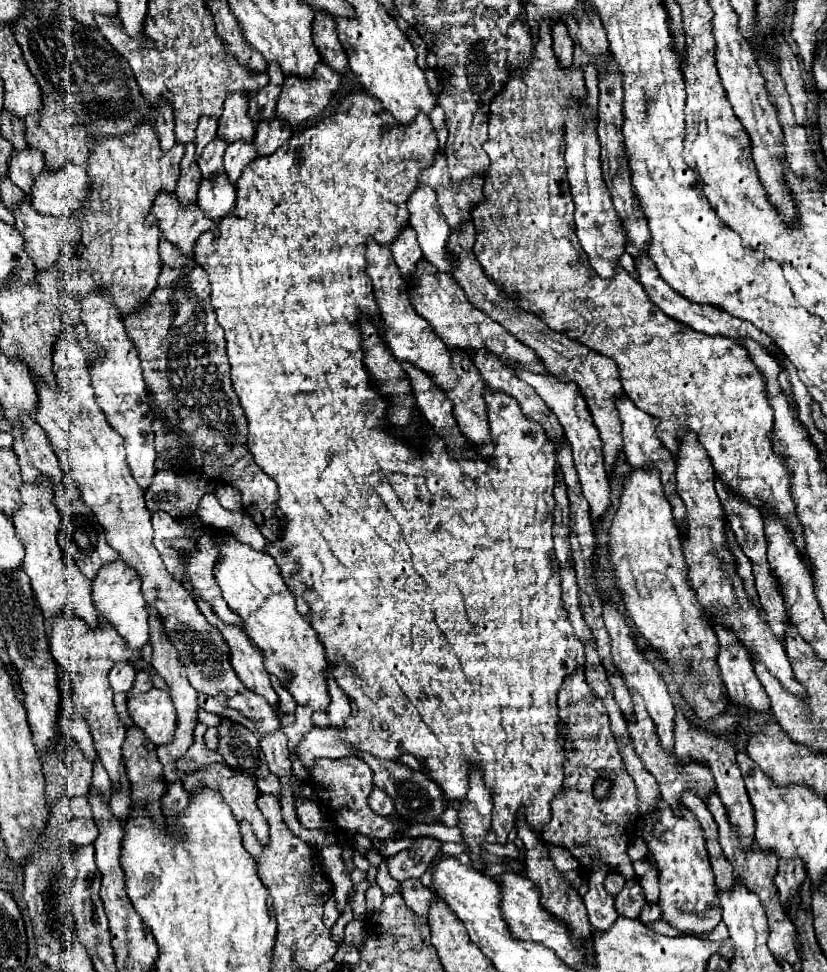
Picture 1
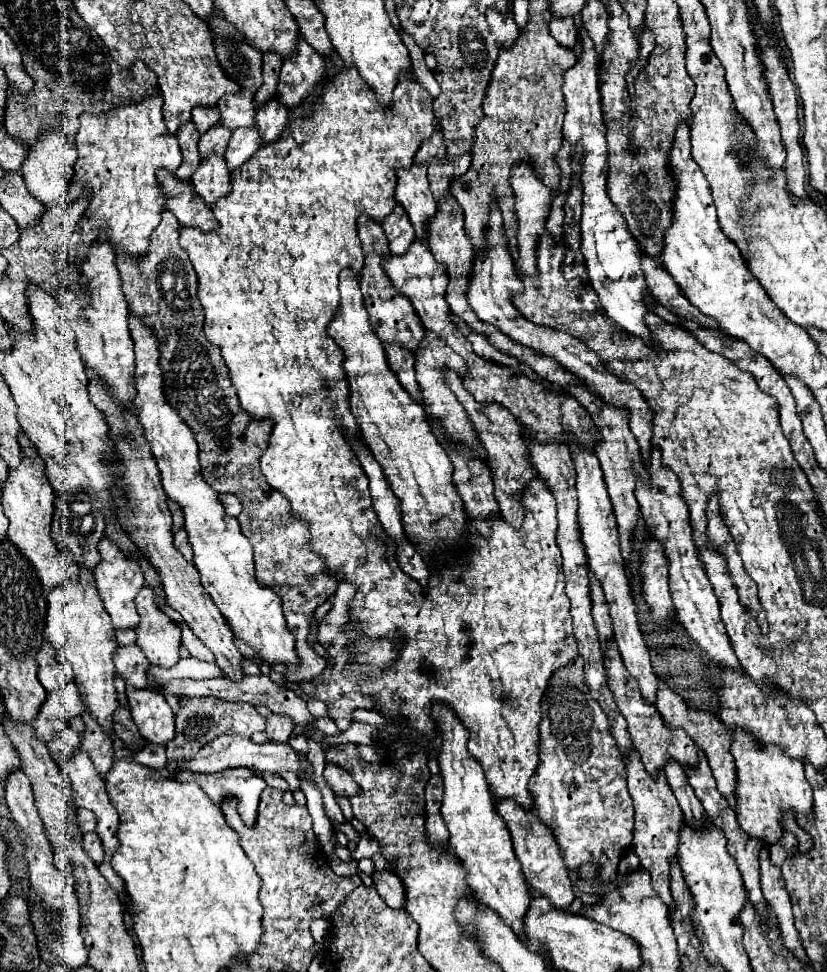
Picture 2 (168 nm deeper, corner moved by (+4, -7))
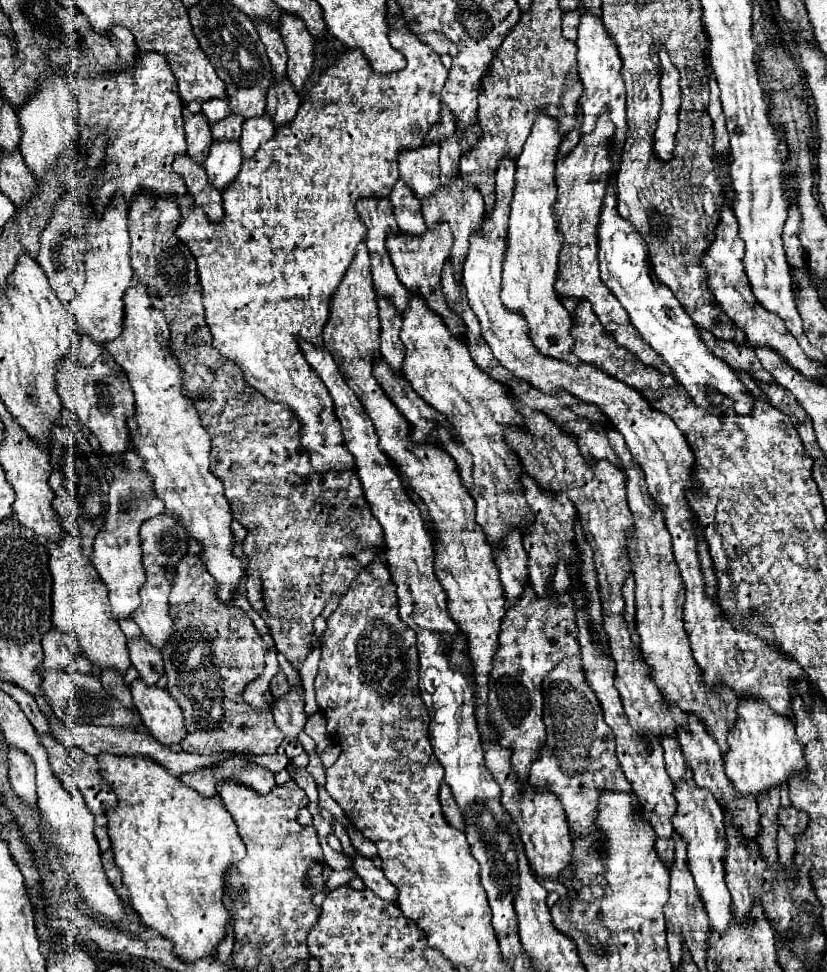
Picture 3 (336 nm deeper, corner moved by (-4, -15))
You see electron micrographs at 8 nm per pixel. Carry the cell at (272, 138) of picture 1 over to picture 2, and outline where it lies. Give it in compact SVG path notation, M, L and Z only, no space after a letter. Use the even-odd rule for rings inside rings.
M271 99L263 107L259 107L255 115L255 123L261 141L265 145L275 143L275 139L279 139L281 131L287 127L287 107L283 107L277 99Z

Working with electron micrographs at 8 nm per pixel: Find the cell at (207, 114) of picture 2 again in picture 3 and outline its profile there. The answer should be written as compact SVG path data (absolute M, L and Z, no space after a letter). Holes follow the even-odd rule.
M211 99L211 101L205 101L205 103L203 103L203 113L207 115L209 123L217 123L219 119L227 117L227 115L231 113L231 109L229 109L229 103L227 103L227 101Z

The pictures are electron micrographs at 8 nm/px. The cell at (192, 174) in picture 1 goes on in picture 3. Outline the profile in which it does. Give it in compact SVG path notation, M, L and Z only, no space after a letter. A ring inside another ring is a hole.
M183 107L183 119L185 119L185 135L187 135L187 153L193 161L205 163L209 155L209 147L213 143L211 125L207 123L207 117L203 113L191 113L187 111L187 107Z

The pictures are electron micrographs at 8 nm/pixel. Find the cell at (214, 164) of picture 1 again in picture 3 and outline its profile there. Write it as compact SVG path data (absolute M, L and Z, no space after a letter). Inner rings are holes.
M229 115L227 119L221 119L219 123L211 125L213 139L227 139L227 141L237 141L241 135L241 125L243 125L241 115Z

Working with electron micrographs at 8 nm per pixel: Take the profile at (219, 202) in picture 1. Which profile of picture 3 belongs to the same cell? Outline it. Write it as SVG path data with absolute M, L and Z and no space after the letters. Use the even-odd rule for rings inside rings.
M213 141L209 149L209 157L203 163L207 169L207 175L211 183L223 191L227 183L231 183L241 167L243 155L239 155L239 143L237 141Z

